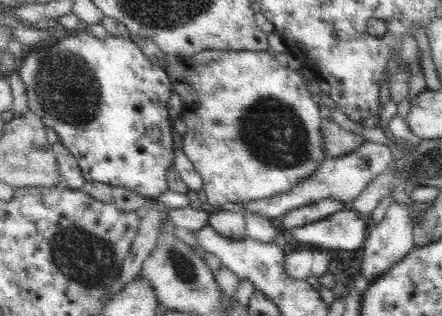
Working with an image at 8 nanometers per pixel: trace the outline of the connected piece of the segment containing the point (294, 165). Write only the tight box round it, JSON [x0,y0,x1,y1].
[164,50,328,209]

